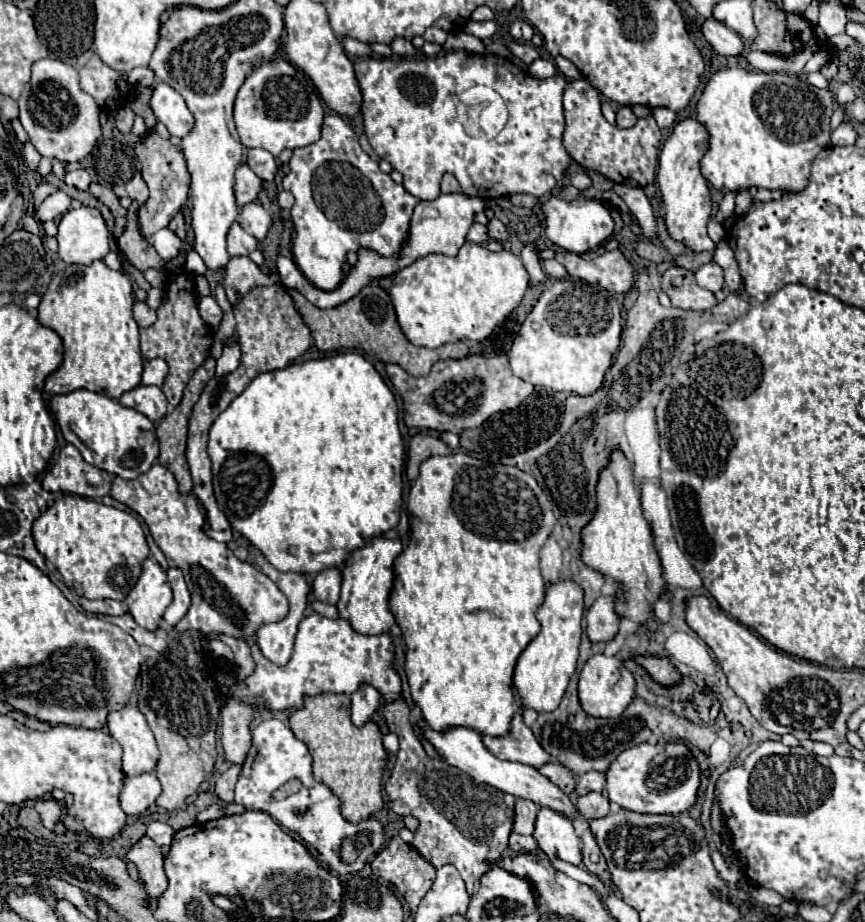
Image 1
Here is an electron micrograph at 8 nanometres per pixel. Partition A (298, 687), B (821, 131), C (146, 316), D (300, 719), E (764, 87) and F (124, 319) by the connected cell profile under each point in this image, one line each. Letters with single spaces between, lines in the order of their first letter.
A
B E
C
D
F

